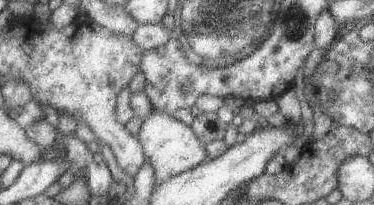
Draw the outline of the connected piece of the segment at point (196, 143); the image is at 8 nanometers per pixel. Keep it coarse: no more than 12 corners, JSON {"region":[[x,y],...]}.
{"region":[[155,111],[137,137],[156,189],[209,160],[197,132]]}

